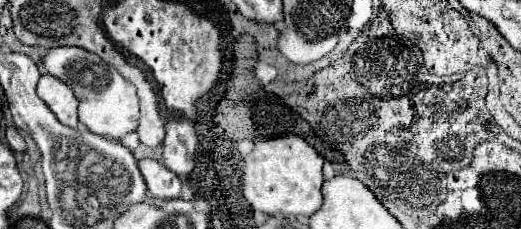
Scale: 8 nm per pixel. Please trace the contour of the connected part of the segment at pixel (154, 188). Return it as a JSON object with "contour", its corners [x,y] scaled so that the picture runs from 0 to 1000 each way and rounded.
{"contour":[[[282,690],[282,699],[267,699],[267,734],[282,795],[290,856],[313,865],[313,873],[332,873],[347,856],[351,786],[340,760],[332,760],[328,742],[321,742],[313,716]]]}

